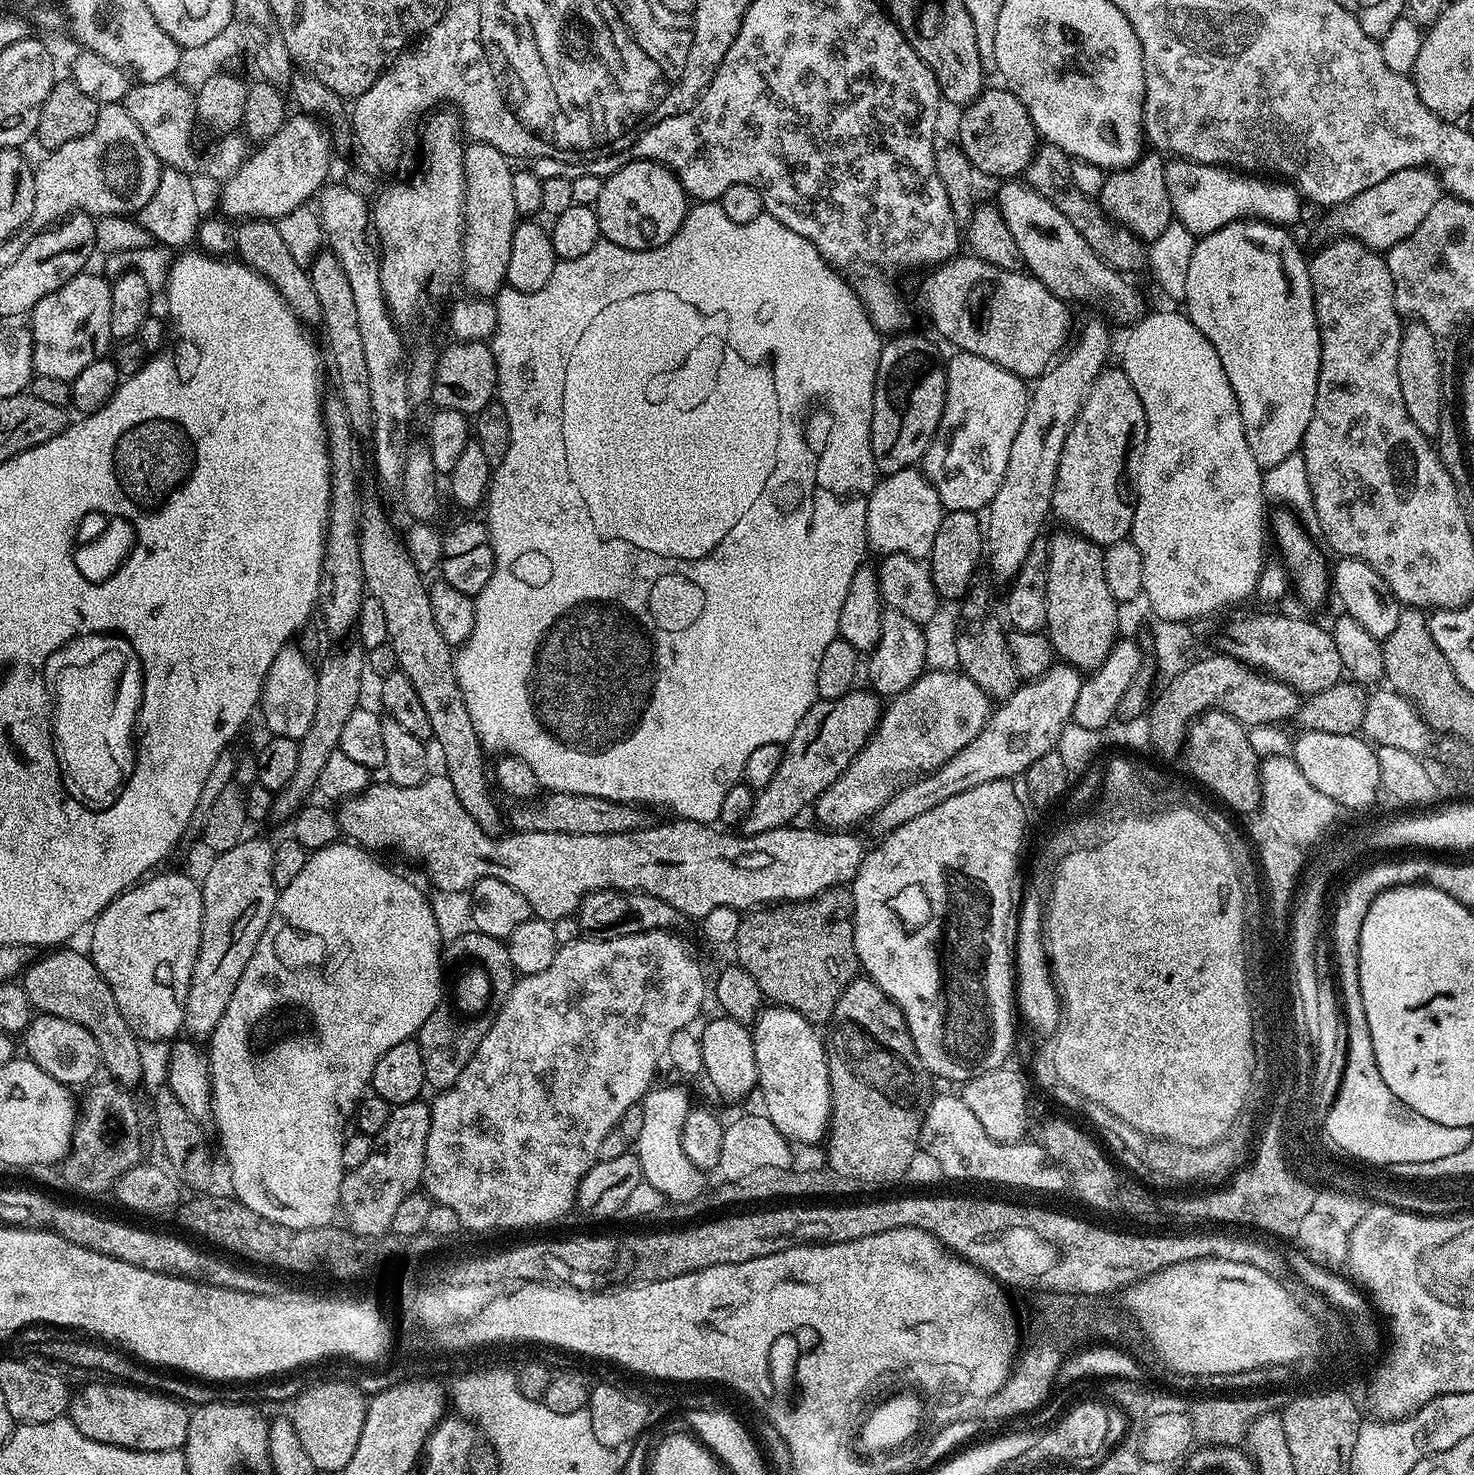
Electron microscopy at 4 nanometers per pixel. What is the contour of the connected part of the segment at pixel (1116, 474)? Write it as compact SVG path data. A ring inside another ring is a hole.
M1105 370L1097 376L1096 380L1092 384L1092 387L1088 390L1088 396L1084 400L1084 404L1080 407L1080 412L1076 415L1075 422L1072 423L1072 429L1068 432L1068 437L1064 442L1064 449L1062 450L1062 458L1058 462L1058 474L1056 475L1056 485L1054 486L1054 494L1052 495L1052 510L1051 515L1057 516L1061 520L1065 529L1078 532L1081 536L1085 536L1086 539L1092 540L1095 544L1101 546L1107 546L1109 544L1117 544L1120 540L1129 539L1132 530L1132 510L1133 505L1124 497L1124 480L1126 484L1126 472L1124 476L1124 459L1128 456L1128 439L1132 436L1132 431L1136 427L1141 427L1144 424L1144 411L1142 410L1142 402L1138 398L1138 394L1134 390L1134 386L1130 382L1130 378L1126 378L1126 374L1123 370Z

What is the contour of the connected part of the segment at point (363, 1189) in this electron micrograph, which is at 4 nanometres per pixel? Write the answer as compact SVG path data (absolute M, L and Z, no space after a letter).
M427 1099L411 1100L393 1107L390 1122L372 1141L370 1158L351 1169L340 1187L343 1223L357 1236L383 1236L391 1229L398 1206L421 1187L426 1158L426 1134L430 1134L430 1104Z

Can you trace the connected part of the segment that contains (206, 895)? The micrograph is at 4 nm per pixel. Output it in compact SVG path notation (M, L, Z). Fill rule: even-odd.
M242 838L230 850L211 857L210 870L202 880L202 938L198 958L192 967L190 990L186 998L183 1031L193 1041L207 1041L214 1034L262 930L276 909L278 889L272 877L273 841Z

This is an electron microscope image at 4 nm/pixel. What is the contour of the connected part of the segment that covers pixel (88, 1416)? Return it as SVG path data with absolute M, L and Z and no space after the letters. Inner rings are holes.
M100 1383L104 1384L88 1384L81 1392L73 1391L68 1402L67 1419L72 1420L86 1438L139 1452L183 1449L190 1412L181 1401L131 1384Z

